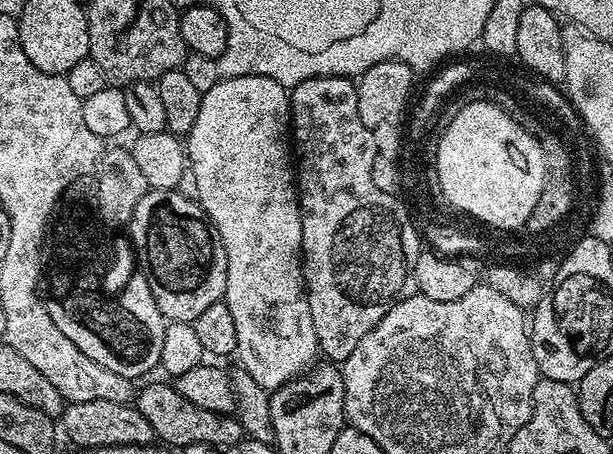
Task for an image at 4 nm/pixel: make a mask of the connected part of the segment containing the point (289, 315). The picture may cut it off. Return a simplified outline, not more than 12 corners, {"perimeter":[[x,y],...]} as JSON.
{"perimeter":[[220,78],[186,136],[237,359],[317,355],[288,88]]}

